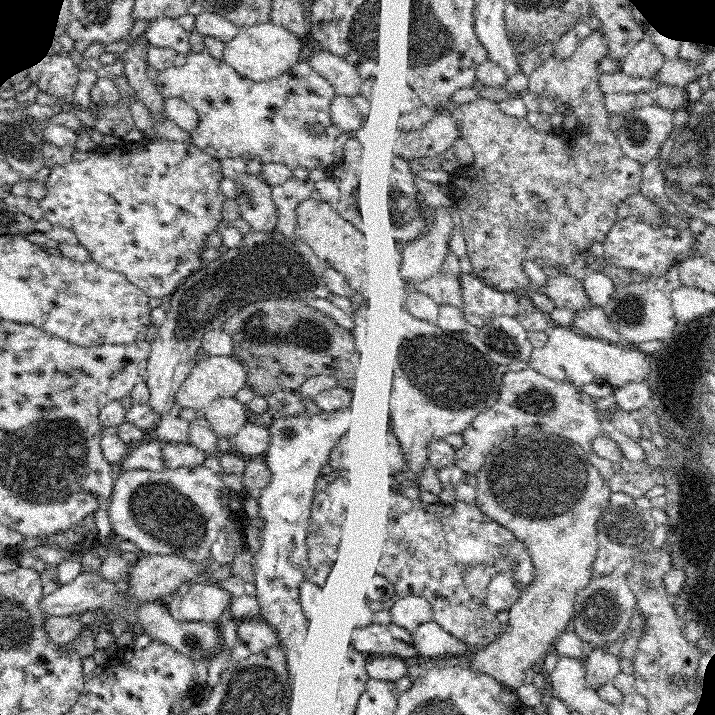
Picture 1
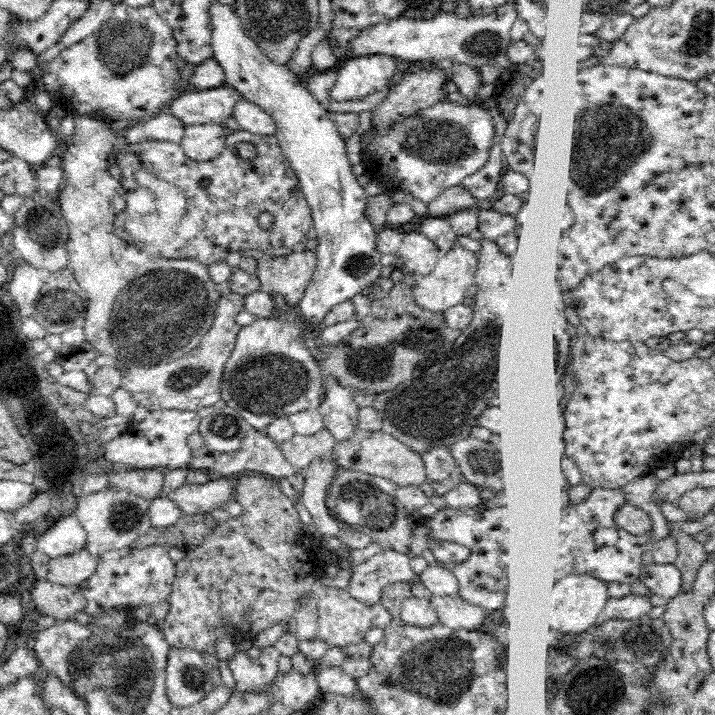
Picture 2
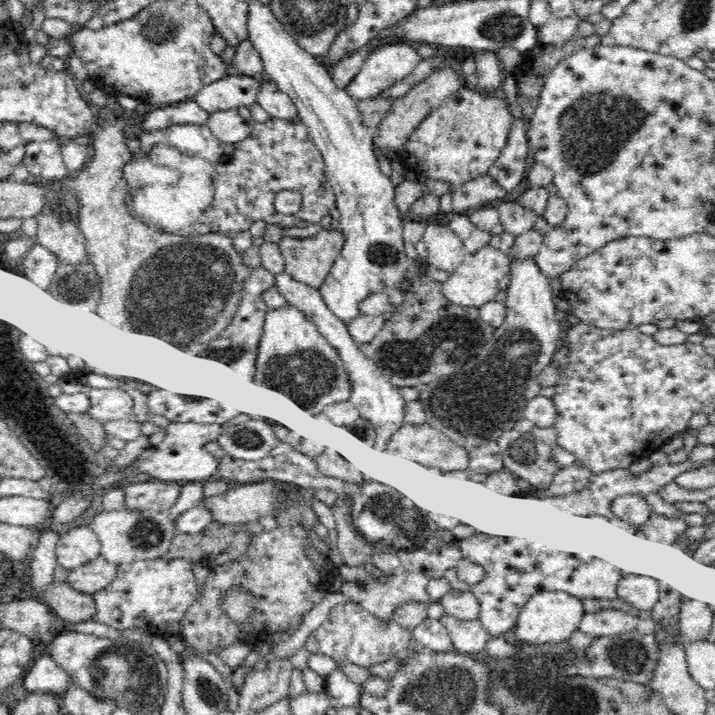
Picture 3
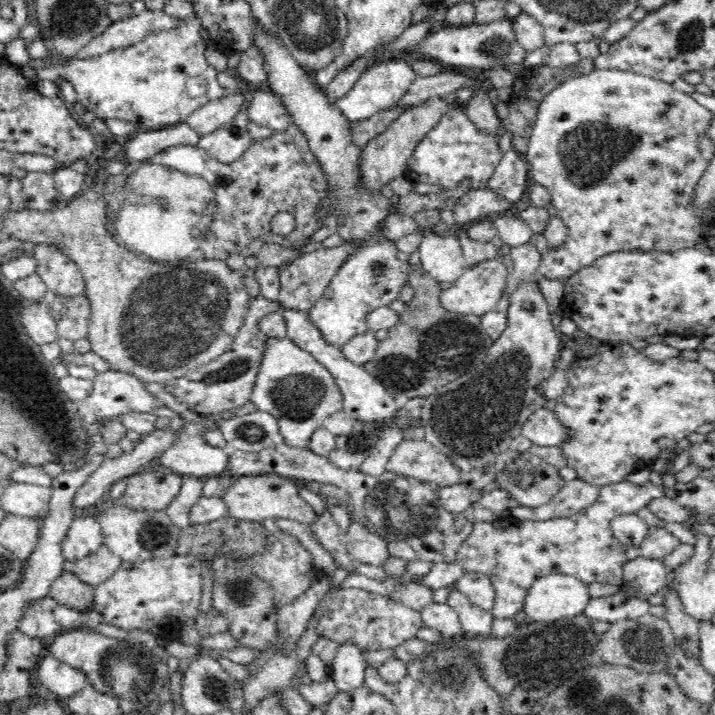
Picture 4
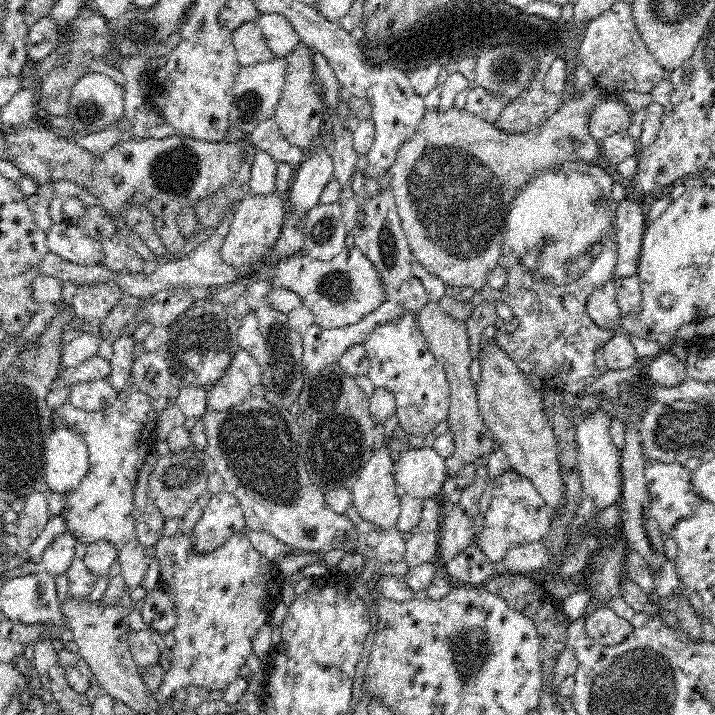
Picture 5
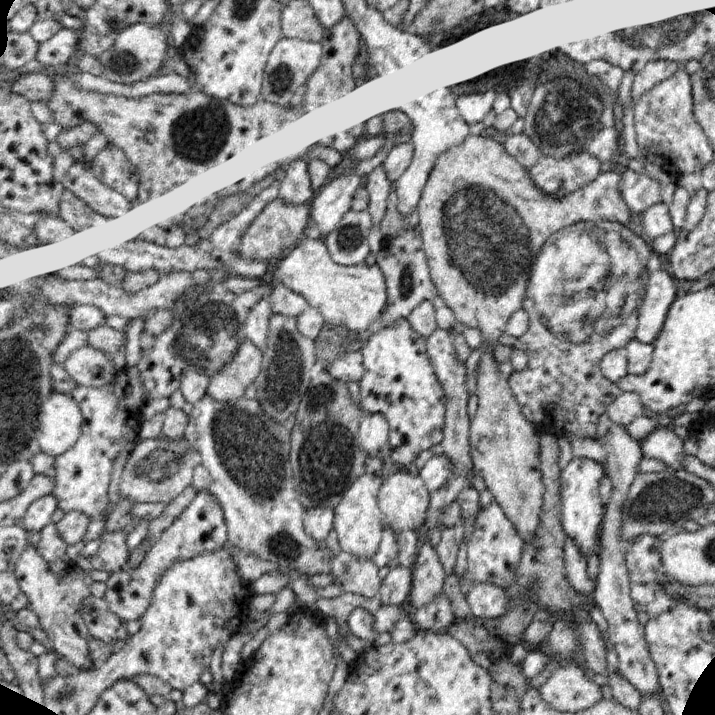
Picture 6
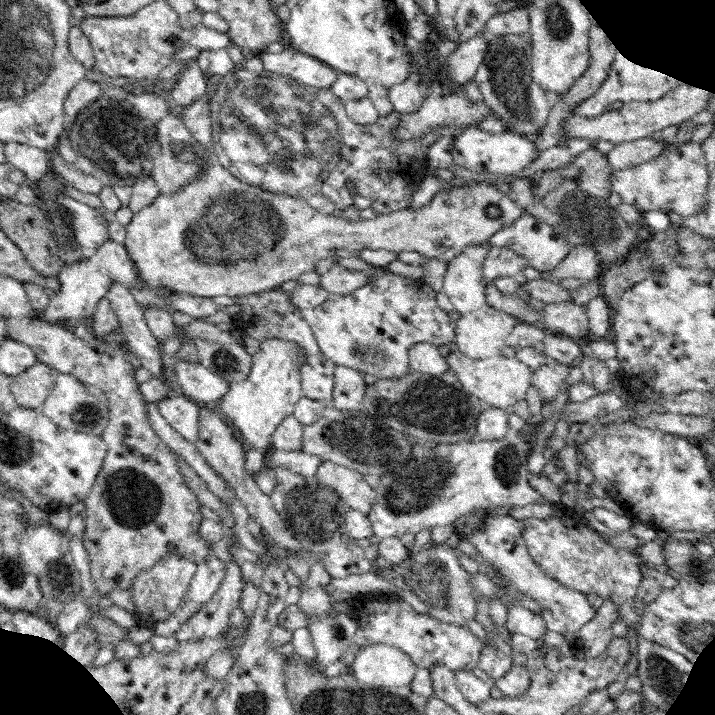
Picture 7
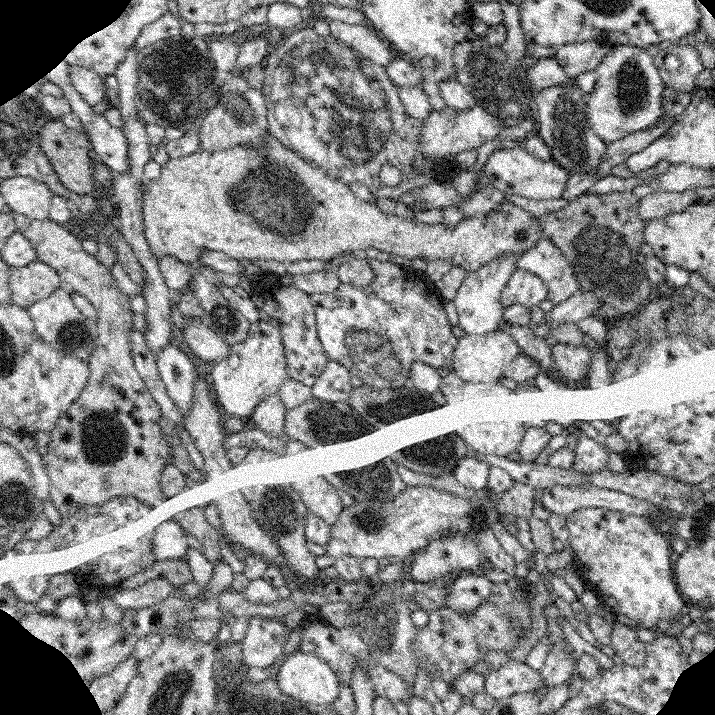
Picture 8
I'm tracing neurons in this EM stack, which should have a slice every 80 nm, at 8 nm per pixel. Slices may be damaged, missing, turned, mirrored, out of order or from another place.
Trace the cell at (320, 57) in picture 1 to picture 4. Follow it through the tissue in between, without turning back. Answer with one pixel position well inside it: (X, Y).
(474, 622)

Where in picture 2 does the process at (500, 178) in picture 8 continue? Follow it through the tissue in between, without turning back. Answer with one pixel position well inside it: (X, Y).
(358, 77)

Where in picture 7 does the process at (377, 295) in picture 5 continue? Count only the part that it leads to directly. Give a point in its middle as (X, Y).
(256, 407)

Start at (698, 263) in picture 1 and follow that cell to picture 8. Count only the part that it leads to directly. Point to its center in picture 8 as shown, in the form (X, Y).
(29, 285)

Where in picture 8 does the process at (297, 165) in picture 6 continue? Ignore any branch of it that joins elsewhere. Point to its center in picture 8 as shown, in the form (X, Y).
(178, 373)

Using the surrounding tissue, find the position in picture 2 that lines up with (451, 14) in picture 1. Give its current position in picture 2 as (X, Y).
(407, 705)

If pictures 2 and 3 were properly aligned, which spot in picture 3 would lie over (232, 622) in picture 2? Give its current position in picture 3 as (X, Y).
(245, 633)

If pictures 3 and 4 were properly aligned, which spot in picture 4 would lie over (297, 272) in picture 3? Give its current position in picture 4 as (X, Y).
(288, 295)

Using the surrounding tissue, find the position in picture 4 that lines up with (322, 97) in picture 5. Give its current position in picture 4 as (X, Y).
(125, 480)

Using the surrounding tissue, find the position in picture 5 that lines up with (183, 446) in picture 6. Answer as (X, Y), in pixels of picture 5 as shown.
(190, 457)

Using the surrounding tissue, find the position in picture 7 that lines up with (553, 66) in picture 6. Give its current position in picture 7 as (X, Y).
(63, 148)

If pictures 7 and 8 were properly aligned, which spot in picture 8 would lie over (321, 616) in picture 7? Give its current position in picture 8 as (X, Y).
(263, 611)

